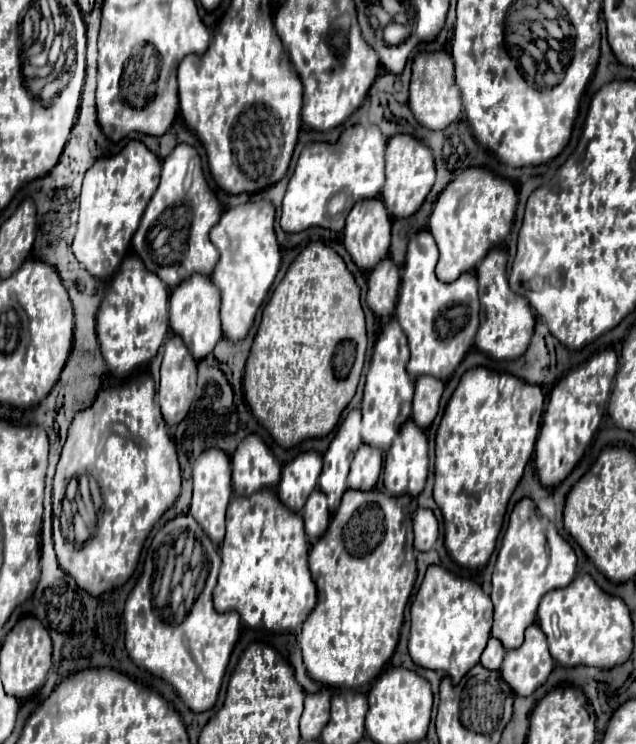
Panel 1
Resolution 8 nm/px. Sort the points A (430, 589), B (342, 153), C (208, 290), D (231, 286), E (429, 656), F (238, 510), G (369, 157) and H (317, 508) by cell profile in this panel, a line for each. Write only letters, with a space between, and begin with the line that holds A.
A E
B G
C
D
F
H

